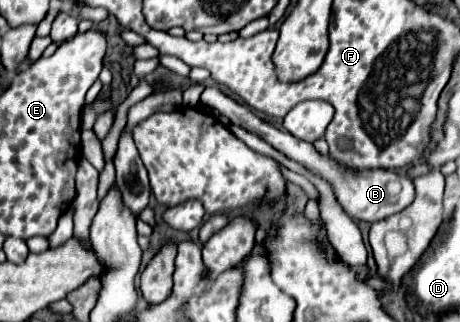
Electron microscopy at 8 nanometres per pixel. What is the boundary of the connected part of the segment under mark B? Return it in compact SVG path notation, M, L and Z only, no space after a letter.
M208 86L204 92L202 92L202 104L204 106L210 106L210 108L216 108L218 112L224 112L224 116L228 116L234 124L246 129L258 135L265 140L268 144L272 144L274 148L278 148L280 152L284 152L288 158L296 160L296 162L302 162L304 166L308 166L312 172L320 174L322 178L326 178L334 188L336 188L336 196L338 196L338 202L342 204L344 212L354 218L354 220L364 220L364 222L378 222L378 220L384 220L386 216L392 216L392 214L398 214L402 212L404 208L408 208L412 202L414 202L414 196L416 196L416 188L414 188L414 180L404 176L404 174L398 174L398 172L362 172L362 174L356 174L356 172L348 172L346 168L340 168L330 156L320 156L314 146L310 142L302 142L298 138L294 138L292 134L284 132L284 130L278 130L274 128L272 124L264 122L262 118L258 118L246 104L240 104L236 102L234 98L226 96L222 90L214 88L214 86Z

